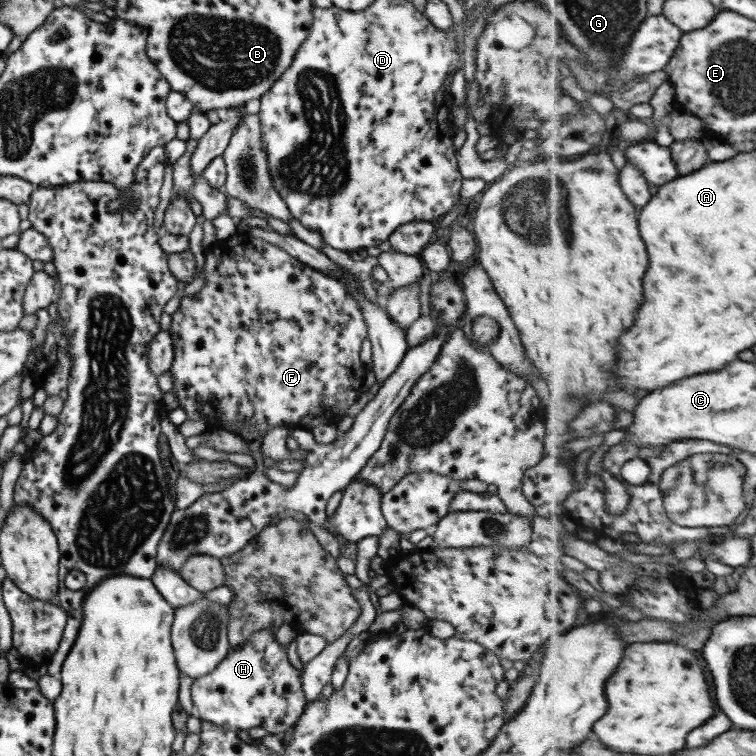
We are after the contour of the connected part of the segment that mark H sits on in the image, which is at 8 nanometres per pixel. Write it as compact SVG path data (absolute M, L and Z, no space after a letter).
M271 630L254 632L241 648L230 648L209 674L193 679L189 692L195 717L233 732L259 726L271 735L283 733L304 710L300 672L289 663Z

